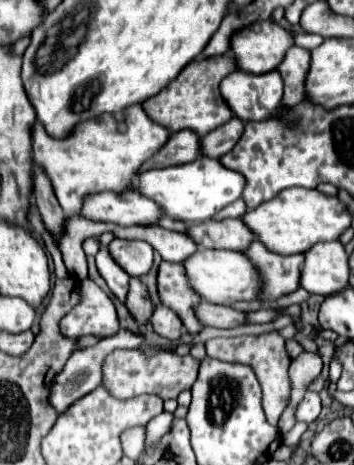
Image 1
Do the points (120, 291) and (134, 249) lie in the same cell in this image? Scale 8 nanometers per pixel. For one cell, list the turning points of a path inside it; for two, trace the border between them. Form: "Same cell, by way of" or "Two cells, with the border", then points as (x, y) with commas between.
Two cells, with the border (108, 247), (110, 254), (114, 257), (114, 260), (124, 270), (126, 270), (126, 272), (128, 272), (128, 274), (131, 277)

